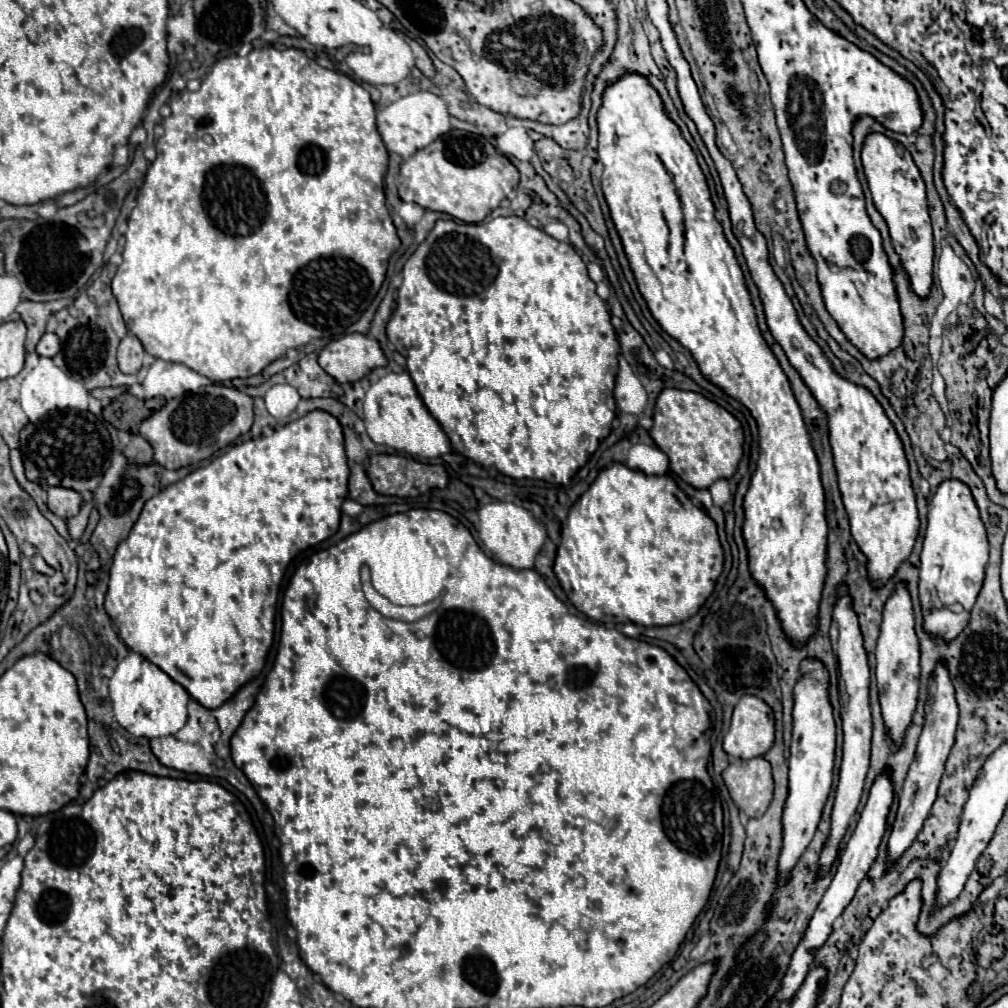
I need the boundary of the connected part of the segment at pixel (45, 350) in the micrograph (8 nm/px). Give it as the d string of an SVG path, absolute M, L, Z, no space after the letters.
M45 332L37 344L37 354L53 358L57 352L59 352L59 338L51 332Z

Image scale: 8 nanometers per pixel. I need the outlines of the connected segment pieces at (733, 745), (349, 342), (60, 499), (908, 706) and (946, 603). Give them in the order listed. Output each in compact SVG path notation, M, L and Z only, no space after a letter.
M741 696L733 710L723 750L735 758L763 756L775 740L773 710L759 696Z
M347 334L329 342L319 354L319 366L337 382L355 382L377 366L387 366L387 358L375 338Z
M51 486L47 490L47 506L53 514L61 516L63 520L69 520L73 518L79 508L81 508L81 494L71 490L71 488L59 488L59 486Z
M897 582L889 600L883 606L883 622L881 634L877 640L877 686L879 700L885 718L885 726L889 736L899 744L905 730L911 724L915 706L917 706L917 690L919 690L919 638L915 634L915 614L911 604L911 594L905 582Z
M943 480L929 500L929 524L921 552L919 600L925 616L925 630L953 640L967 624L969 610L983 586L983 574L989 560L985 526L979 518L971 490L961 480Z

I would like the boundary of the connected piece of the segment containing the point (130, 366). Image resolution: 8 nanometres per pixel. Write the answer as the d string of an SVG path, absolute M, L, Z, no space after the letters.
M125 336L117 348L117 362L123 374L137 374L141 370L145 350L135 336Z

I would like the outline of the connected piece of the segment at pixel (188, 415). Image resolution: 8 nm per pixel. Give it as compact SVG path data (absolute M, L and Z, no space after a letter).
M213 384L207 392L185 394L181 398L169 400L161 410L153 412L139 426L139 434L151 444L153 458L167 470L177 470L191 466L209 458L217 448L225 448L239 436L247 434L253 424L253 398L239 392L237 388L227 388L223 384Z

